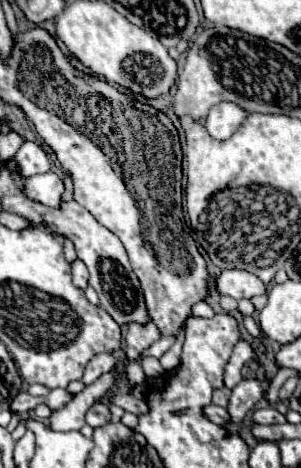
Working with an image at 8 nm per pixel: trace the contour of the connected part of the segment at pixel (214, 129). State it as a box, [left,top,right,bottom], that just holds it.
[205,103,247,139]

